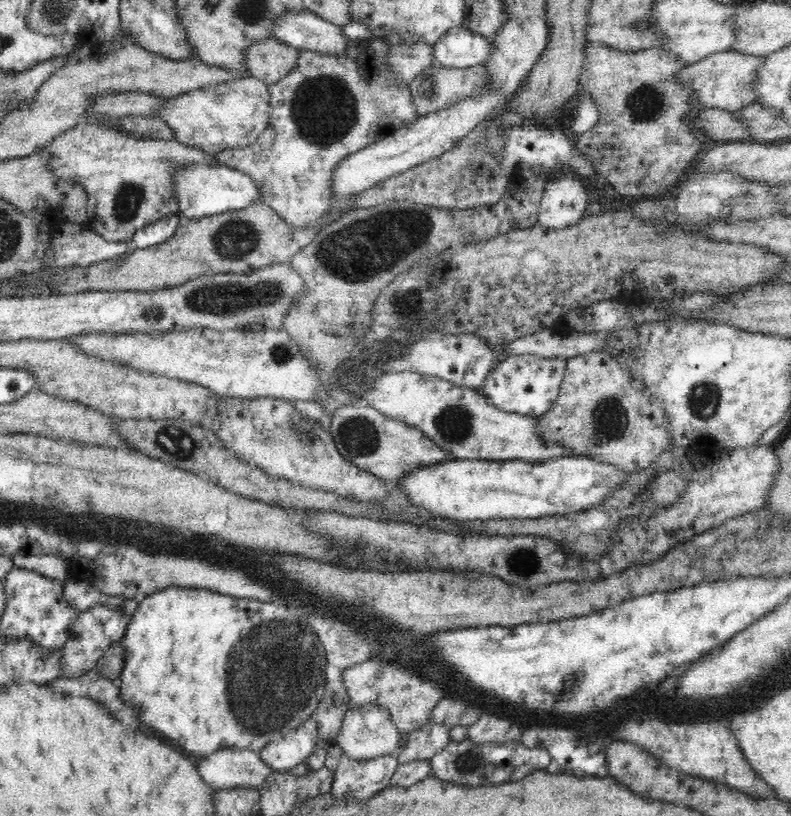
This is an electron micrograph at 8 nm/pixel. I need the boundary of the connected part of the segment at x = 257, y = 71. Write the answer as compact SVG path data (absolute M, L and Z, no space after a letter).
M275 37L264 39L253 44L247 50L248 74L256 77L258 80L264 81L267 85L271 85L272 83L278 82L281 78L284 78L296 66L298 57L299 50L297 48L277 41Z

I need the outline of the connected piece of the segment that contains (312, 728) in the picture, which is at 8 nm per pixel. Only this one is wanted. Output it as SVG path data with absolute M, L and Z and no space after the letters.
M310 718L284 738L267 744L260 752L262 761L273 771L289 771L314 754L318 733L317 722Z

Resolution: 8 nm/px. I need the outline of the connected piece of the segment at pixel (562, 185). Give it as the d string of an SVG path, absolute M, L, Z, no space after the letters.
M572 174L549 179L543 192L536 225L544 229L562 230L583 219L588 194L585 184Z

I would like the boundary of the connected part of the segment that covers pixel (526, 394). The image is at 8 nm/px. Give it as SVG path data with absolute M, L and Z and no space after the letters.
M534 354L510 355L498 362L487 374L481 391L489 396L492 404L509 413L540 418L552 408L558 398L560 385L566 370L567 359L539 357Z

